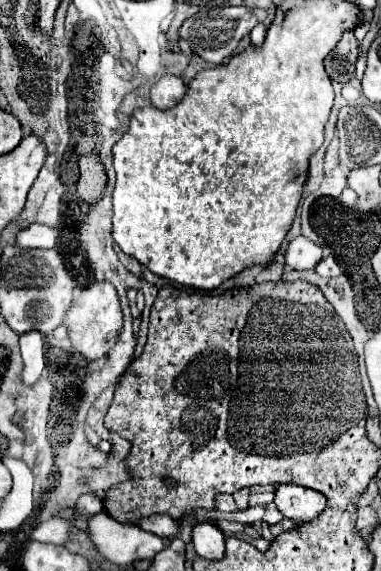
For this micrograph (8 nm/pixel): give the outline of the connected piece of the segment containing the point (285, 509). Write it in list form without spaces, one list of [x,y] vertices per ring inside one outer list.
[[[277,485],[275,505],[283,517],[305,523],[321,515],[325,509],[325,495],[301,485]]]

